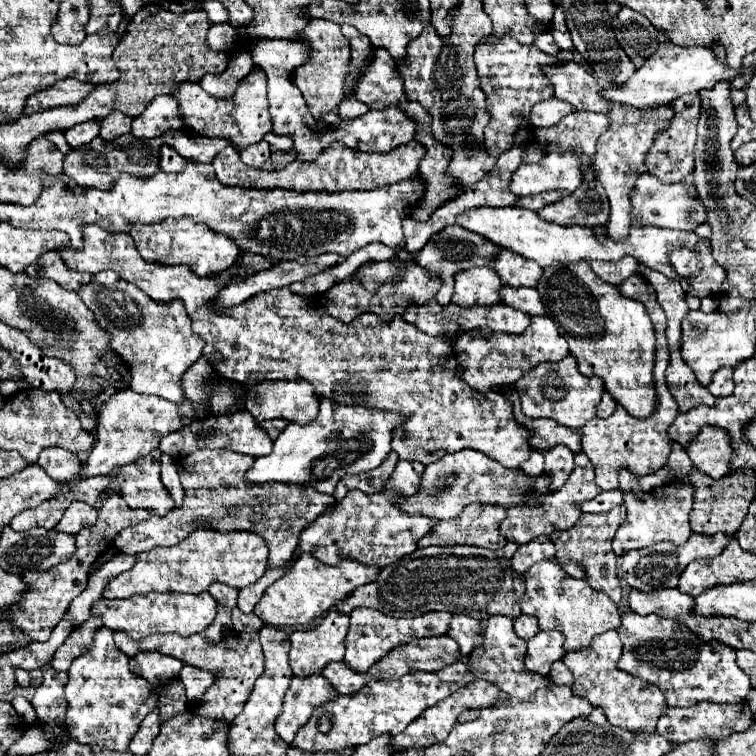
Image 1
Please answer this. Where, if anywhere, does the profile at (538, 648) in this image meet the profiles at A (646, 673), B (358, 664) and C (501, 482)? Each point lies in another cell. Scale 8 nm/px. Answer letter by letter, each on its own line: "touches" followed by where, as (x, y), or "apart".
A: apart
B: apart
C: apart

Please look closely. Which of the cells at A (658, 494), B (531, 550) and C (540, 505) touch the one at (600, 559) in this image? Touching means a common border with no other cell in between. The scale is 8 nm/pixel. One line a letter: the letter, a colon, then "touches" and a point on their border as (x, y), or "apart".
A: touches (617, 529)
B: touches (553, 546)
C: touches (569, 527)

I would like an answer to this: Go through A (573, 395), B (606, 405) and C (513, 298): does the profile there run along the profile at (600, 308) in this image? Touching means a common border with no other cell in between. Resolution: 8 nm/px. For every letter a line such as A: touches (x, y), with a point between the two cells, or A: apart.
A: touches (593, 376)
B: touches (612, 397)
C: touches (541, 300)

